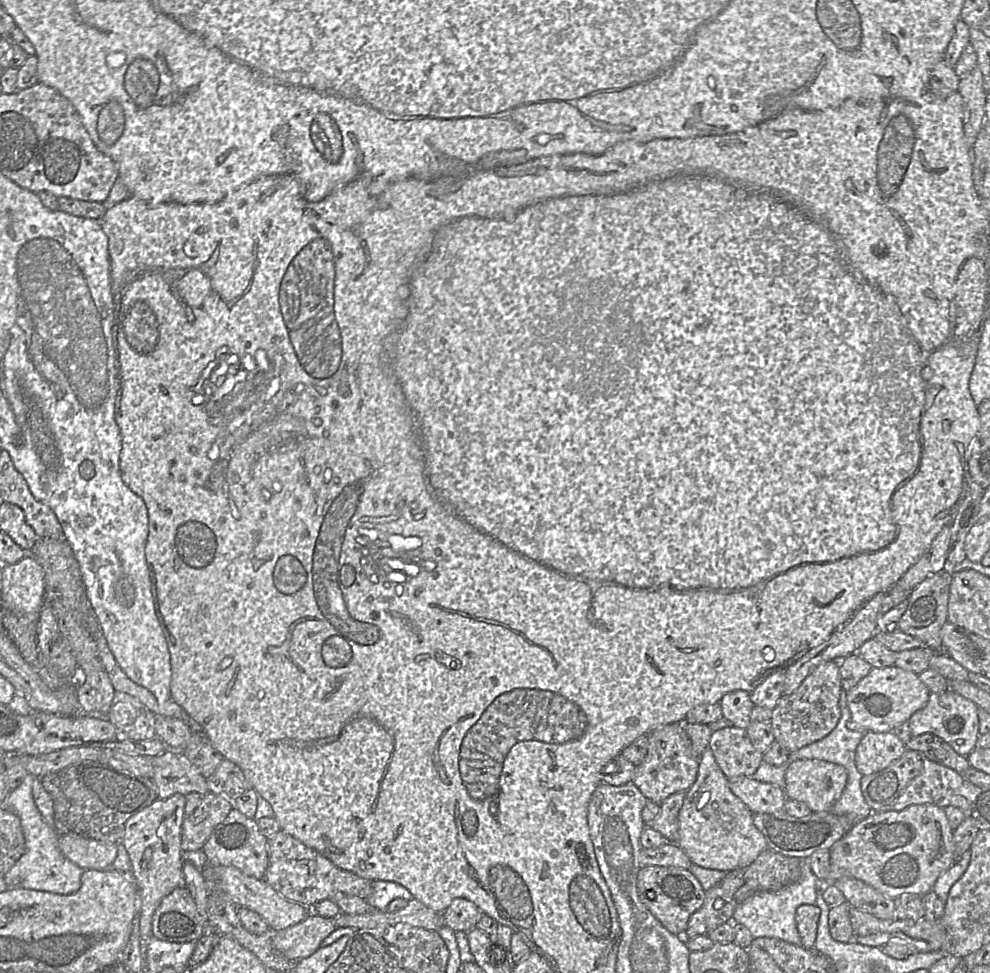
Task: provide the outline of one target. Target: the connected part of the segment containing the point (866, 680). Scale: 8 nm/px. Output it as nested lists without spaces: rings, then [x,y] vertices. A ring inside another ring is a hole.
[[[895,665],[872,668],[853,689],[847,692],[847,705],[851,714],[850,729],[865,732],[891,732],[895,727],[907,723],[913,714],[928,702],[929,689],[919,676]]]

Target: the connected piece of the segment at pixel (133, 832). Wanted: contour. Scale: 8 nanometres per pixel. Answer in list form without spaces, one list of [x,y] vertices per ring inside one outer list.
[[[174,794],[169,798],[166,799],[159,799],[157,798],[153,803],[151,803],[149,806],[145,807],[138,813],[132,815],[125,824],[125,829],[124,829],[124,834],[121,839],[121,844],[125,847],[127,850],[127,853],[129,855],[131,865],[132,865],[132,875],[135,878],[135,881],[137,883],[138,891],[139,891],[139,896],[140,896],[140,933],[141,933],[141,939],[147,941],[147,946],[148,946],[148,940],[150,939],[152,934],[152,917],[157,909],[157,907],[160,905],[162,899],[169,895],[174,889],[178,887],[185,887],[185,879],[183,875],[183,865],[184,861],[182,859],[182,848],[181,848],[181,834],[182,834],[182,824],[185,818],[185,796],[182,794]]]

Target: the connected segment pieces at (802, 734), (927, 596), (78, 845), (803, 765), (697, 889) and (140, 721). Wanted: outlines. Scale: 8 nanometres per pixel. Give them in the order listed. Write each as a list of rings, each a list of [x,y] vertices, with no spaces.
[[[827,661],[817,666],[789,696],[782,696],[772,710],[770,719],[775,741],[785,746],[790,753],[826,737],[837,725],[841,713],[839,697],[842,691],[839,661]]]
[[[942,570],[918,584],[910,593],[909,603],[906,611],[899,620],[897,629],[911,635],[919,640],[925,646],[928,646],[936,652],[945,653],[941,640],[941,629],[948,616],[948,600],[950,585],[953,574],[949,570]]]
[[[68,833],[60,835],[58,846],[63,855],[84,870],[109,870],[117,857],[117,843],[100,842]]]
[[[801,759],[789,764],[785,773],[787,800],[805,803],[813,813],[831,811],[847,783],[847,770],[818,759]]]
[[[643,866],[637,875],[640,901],[671,933],[682,936],[690,916],[704,903],[705,891],[699,880],[688,870],[677,867]]]
[[[115,691],[106,718],[121,732],[134,740],[156,737],[155,714],[139,700]]]

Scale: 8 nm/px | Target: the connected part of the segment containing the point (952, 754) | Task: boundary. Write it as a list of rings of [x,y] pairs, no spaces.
[[[932,734],[912,737],[905,746],[907,749],[918,751],[927,759],[944,765],[960,774],[970,767],[967,757],[957,754],[948,743]]]

